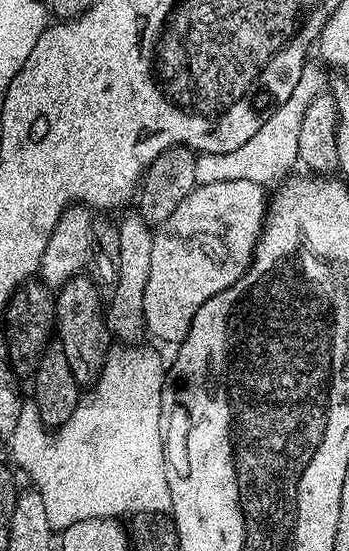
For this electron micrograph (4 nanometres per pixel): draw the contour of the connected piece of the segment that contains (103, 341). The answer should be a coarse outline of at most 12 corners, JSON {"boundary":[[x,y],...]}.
{"boundary":[[81,274],[57,290],[56,339],[79,385],[112,350],[104,300]]}

